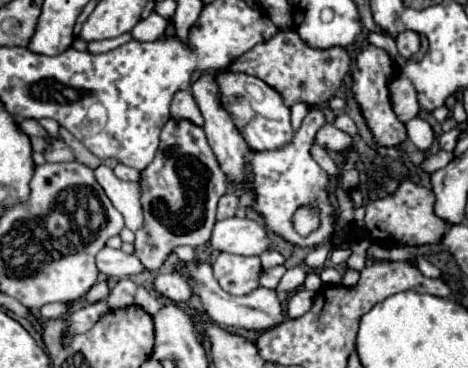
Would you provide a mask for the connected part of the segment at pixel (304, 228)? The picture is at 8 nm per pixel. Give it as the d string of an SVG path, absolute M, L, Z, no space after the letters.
M309 208L297 210L293 222L295 222L295 230L297 230L301 236L307 236L309 232L313 232L313 230L319 226L317 212L315 212L315 210L309 210Z

